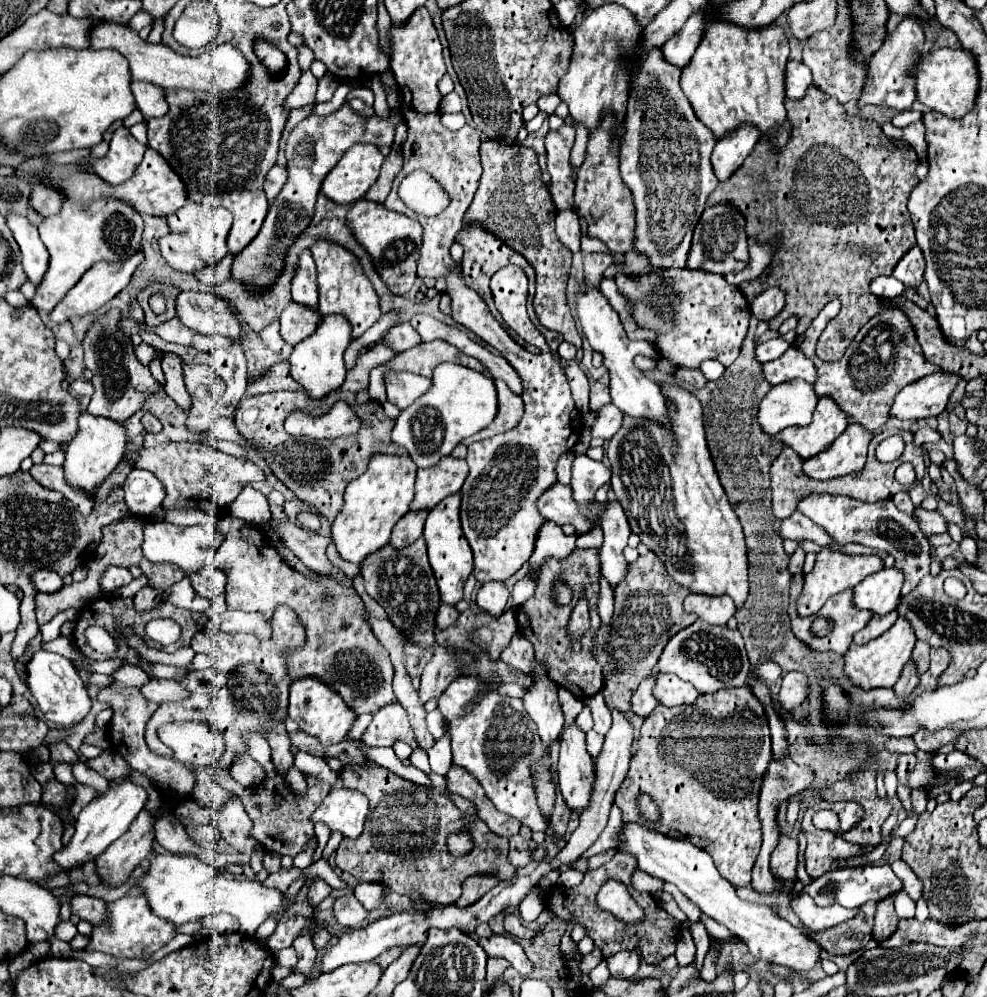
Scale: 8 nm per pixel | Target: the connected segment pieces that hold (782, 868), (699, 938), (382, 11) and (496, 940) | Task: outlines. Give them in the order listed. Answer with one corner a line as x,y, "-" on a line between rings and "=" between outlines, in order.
781,836
771,856
773,876
781,878
783,882
795,880
795,866
797,866
797,842
791,840
789,836
=
695,922
691,924
691,934
693,934
693,940
695,940
695,946
697,946
697,954
695,954
695,962
697,969
701,971
703,966
703,960
711,948
711,940
709,940
709,934
703,926
703,922
=
379,2
379,4
377,4
377,12
379,12
379,20
377,20
377,30
379,30
379,40
381,40
381,48
383,48
385,52
389,52
389,46
387,46
385,34
387,34
387,30
389,30
389,24
391,24
391,16
389,16
389,12
387,12
387,8
385,8
385,4
383,4
383,2
=
491,936
491,938
479,940
479,942
489,956
501,956
501,958
509,960
511,966
521,976
529,976
535,970
535,966
531,964
531,960
525,956
523,948
519,946
519,942
515,942
511,936

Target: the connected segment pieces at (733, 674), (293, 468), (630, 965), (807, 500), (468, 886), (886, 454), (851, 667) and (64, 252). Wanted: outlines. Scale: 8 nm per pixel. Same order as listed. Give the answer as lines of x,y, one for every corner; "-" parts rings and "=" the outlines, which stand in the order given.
703,620
687,626
685,630
677,632
665,646
659,662
659,672
671,672
679,678
691,682
699,692
717,692
723,688
745,686
749,676
749,658
743,644
743,638
737,630
727,626
711,626
=
271,392
271,394
259,394
259,396
247,396
241,398
239,408
237,408
237,416
235,416
235,426
237,430
253,442
253,446
257,446
257,450
263,454
263,460
267,462
267,466
271,468
271,472
303,502
311,504
319,514
323,514
327,518
327,522
335,520
335,516
339,514
339,510
343,508
343,494
349,482
353,482
355,478
359,478
365,470
367,470
367,462
369,456
373,452
383,452
383,454
407,454
405,448
399,448
397,444
391,442
391,430
395,426
393,420
389,420
383,412
383,406
375,400
367,400
363,404
359,404
355,400
355,412
361,418
361,432
355,436
347,436
347,438
335,438
335,440
311,440
307,436
291,436
285,432
283,428
283,420
287,418
287,414
291,410
305,410
309,404
315,404
311,400
307,400
305,392
=
617,952
615,956
609,956
607,962
611,974
621,978
633,978
641,966
641,958
637,952
=
807,494
799,500
797,510
805,514
809,520
819,524
837,544
857,542
871,546
875,550
887,550
891,556
897,558
895,566
905,572
903,596
911,592
923,576
929,574
929,542
919,530
919,526
911,520
909,514
901,512
893,500
883,500
875,504
867,504
849,496
835,496
835,494
=
471,876
463,882
463,894
457,900
457,906
469,906
473,902
477,902
483,892
489,892
491,888
495,888
495,884
499,884
499,880
495,880
495,876
=
898,435
883,440
876,448
876,457
880,462
888,463
897,460
904,451
905,443
=
903,616
897,618
895,626
891,626
885,634
881,634
879,638
867,642
867,644
851,644
851,648
845,654
845,674
853,678
853,682
861,688
893,688
893,684
899,678
899,672
903,670
903,666
907,664
913,648
915,648
915,630
911,628
911,624
907,624
907,620
903,620
=
67,200
59,214
45,218
39,226
41,240
49,250
49,268
31,304
37,310
51,312
95,262
117,262
135,254
141,248
141,232
143,218
123,200
93,200
91,204

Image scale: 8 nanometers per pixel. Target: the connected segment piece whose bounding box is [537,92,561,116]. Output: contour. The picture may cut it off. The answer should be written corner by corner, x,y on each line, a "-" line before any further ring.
555,92
555,94
547,94
547,96
543,96
539,102
537,102
537,106
539,106
539,110
543,110
543,112
547,112
549,116
555,112
555,108
561,104
561,100
559,100
559,94

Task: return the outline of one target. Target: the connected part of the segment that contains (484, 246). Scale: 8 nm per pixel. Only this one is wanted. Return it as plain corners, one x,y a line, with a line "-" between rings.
477,226
461,230
457,242
465,248
465,254
463,254
463,260
461,260
465,284
467,284
469,288
473,288
473,290
487,302
487,306
491,308
491,312
493,312
493,316
496,320
503,326
506,326
497,308
495,308
495,304
493,304
491,290
489,290
489,278
491,278
499,268
503,268
503,266
507,266
507,264
517,264
517,266
521,266
521,268
527,272
527,276
529,276
529,298
533,298
533,296
535,296
535,272
533,272
531,264
529,264
521,254
517,254
515,250
511,250
509,246
505,246
501,240
497,240
493,234
485,232
483,228
477,228

